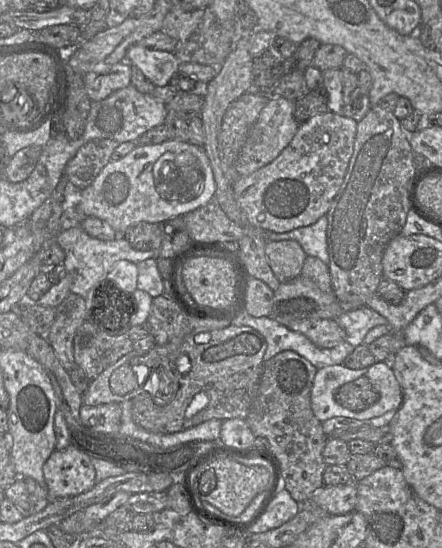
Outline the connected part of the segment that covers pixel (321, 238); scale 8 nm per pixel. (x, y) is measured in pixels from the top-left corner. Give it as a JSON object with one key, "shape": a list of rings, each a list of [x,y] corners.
{"shape":[[[326,215],[309,226],[299,227],[289,232],[266,231],[265,239],[267,241],[295,240],[300,244],[306,255],[316,257],[329,265]]]}

